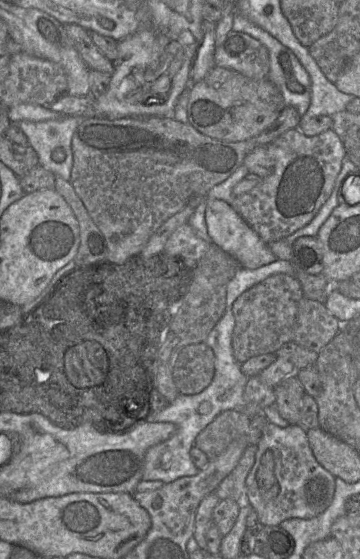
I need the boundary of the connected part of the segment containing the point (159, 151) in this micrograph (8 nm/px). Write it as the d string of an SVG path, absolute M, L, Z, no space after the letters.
M285 107L276 121L262 133L245 141L226 142L211 138L199 132L190 123L183 123L167 117L125 117L108 119L105 117L92 117L84 119L76 128L71 142L73 165L71 170L70 184L73 186L76 194L83 202L88 214L102 232L108 248L107 261L113 264L123 264L130 258L140 255L150 237L156 230L170 217L177 214L185 208L192 198L207 197L208 192L216 185L225 181L242 164L247 156L255 147L266 146L281 136L286 131L298 128L301 123L301 116L294 107Z

